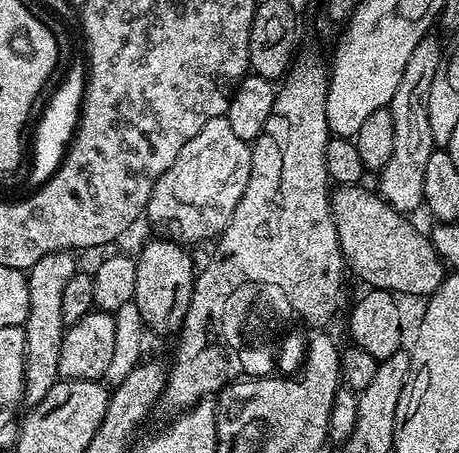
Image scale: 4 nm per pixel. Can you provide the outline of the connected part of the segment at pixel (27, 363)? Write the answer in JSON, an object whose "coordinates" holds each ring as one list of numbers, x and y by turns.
{"coordinates":[[71,251,55,252,46,254,34,262,32,268,27,269,28,289,30,290,30,312,26,314,26,322,23,324,24,337,26,338,26,350,24,351,24,399,25,405,31,406,42,402,46,394,50,394,50,386,54,386,56,381,61,379,58,370,58,354,62,354,62,338,64,337,65,322,62,314,62,290,66,290,70,278,78,270,78,264]]}

